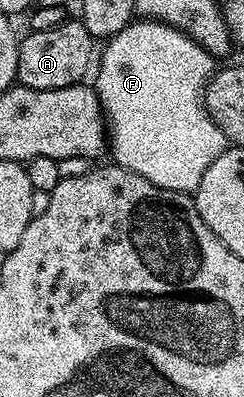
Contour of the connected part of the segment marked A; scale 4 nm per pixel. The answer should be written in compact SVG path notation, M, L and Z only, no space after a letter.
M66 20L52 30L25 33L19 39L19 46L16 82L26 88L49 90L74 86L83 83L94 66L94 40L79 20Z

